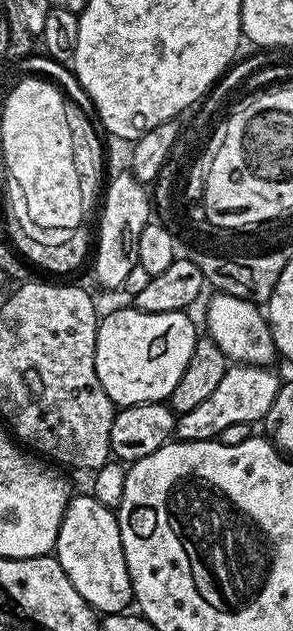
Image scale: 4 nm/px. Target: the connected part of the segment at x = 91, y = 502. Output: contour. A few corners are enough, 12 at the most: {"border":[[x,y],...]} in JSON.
{"border":[[70,496],[55,556],[98,614],[134,604],[117,514]]}

